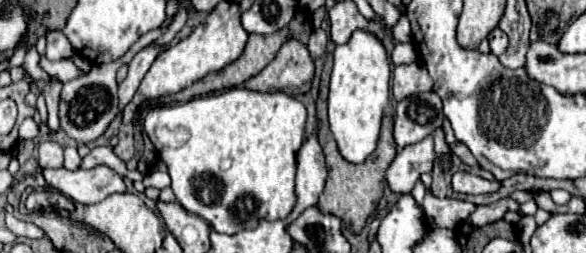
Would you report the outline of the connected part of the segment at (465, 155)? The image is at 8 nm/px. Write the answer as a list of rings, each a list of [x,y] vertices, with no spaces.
[[[448,120],[444,122],[444,136],[446,136],[446,142],[448,142],[448,146],[450,146],[450,150],[464,162],[464,164],[468,164],[468,166],[476,166],[478,162],[474,160],[474,156],[472,156],[472,152],[462,144],[462,142],[458,142],[456,138],[454,138],[454,132],[452,132],[452,128],[450,128],[450,124],[448,124]]]

